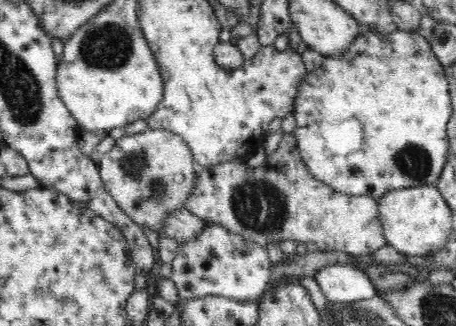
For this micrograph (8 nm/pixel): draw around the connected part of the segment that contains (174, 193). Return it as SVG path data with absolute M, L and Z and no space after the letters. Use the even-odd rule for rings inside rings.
M150 129L117 139L112 150L102 155L97 164L106 191L123 214L136 226L158 235L165 233L168 219L174 213L188 210L199 170L186 141L166 129Z

